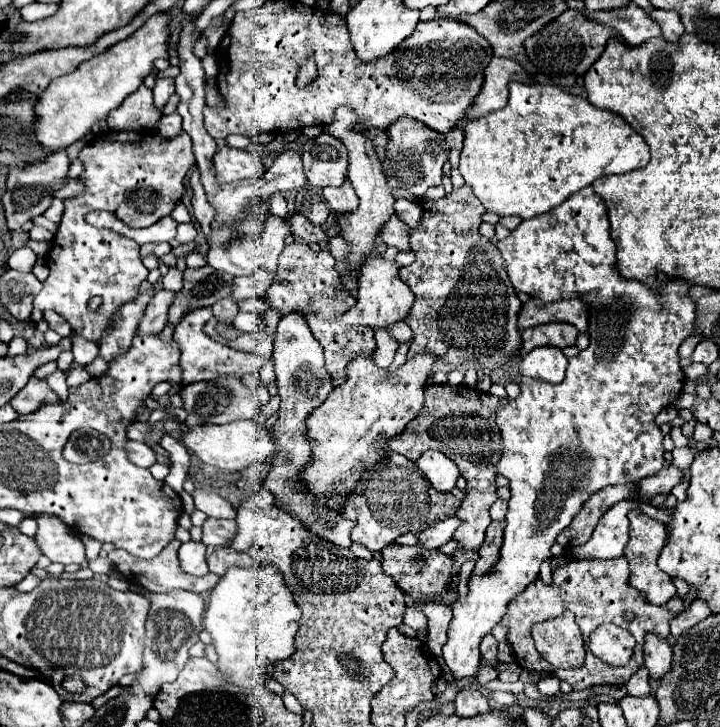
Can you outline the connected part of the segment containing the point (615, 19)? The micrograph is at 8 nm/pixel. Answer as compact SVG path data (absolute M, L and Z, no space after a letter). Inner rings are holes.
M629 3L627 7L613 11L599 11L599 13L585 11L585 13L591 15L591 19L595 19L597 23L613 27L633 47L649 39L661 37L661 29L657 29L657 23L635 3Z

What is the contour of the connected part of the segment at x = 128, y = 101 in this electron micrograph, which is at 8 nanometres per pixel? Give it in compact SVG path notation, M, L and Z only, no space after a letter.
M141 85L135 93L125 97L121 107L109 113L109 129L111 131L145 131L153 129L161 119L161 111L153 103L153 91Z

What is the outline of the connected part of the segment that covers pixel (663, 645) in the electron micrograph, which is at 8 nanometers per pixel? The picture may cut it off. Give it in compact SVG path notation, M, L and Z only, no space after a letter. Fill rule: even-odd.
M649 635L645 639L645 667L649 669L649 677L657 677L657 681L661 683L663 675L671 669L671 661L673 661L673 649L667 641L659 639L657 635Z

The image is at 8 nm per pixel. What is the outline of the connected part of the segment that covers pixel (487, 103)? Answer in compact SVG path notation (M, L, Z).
M493 57L491 63L485 69L485 83L481 93L475 99L475 105L469 109L467 117L475 119L481 117L489 111L501 109L507 103L509 89L507 83L511 81L521 81L521 83L533 83L533 77L529 71L525 71L517 61L509 61L503 57Z

